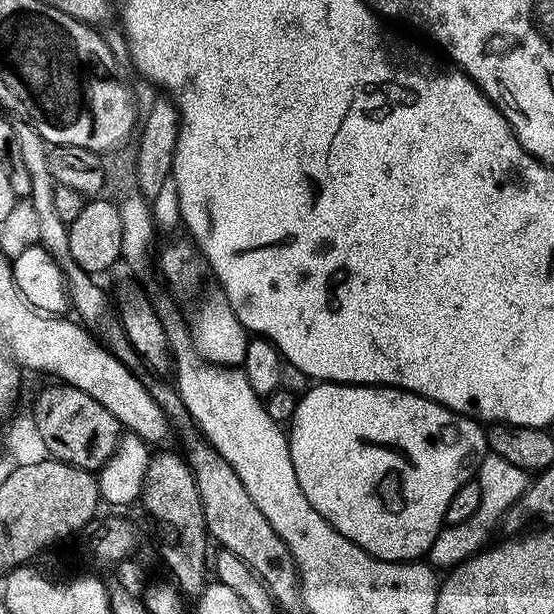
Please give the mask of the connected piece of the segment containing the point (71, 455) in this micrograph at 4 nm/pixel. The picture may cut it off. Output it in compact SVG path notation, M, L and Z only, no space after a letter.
M55 385L46 387L30 409L30 415L38 424L39 434L46 440L49 455L78 469L99 471L120 443L122 427L119 420L102 408L94 396L73 386Z

